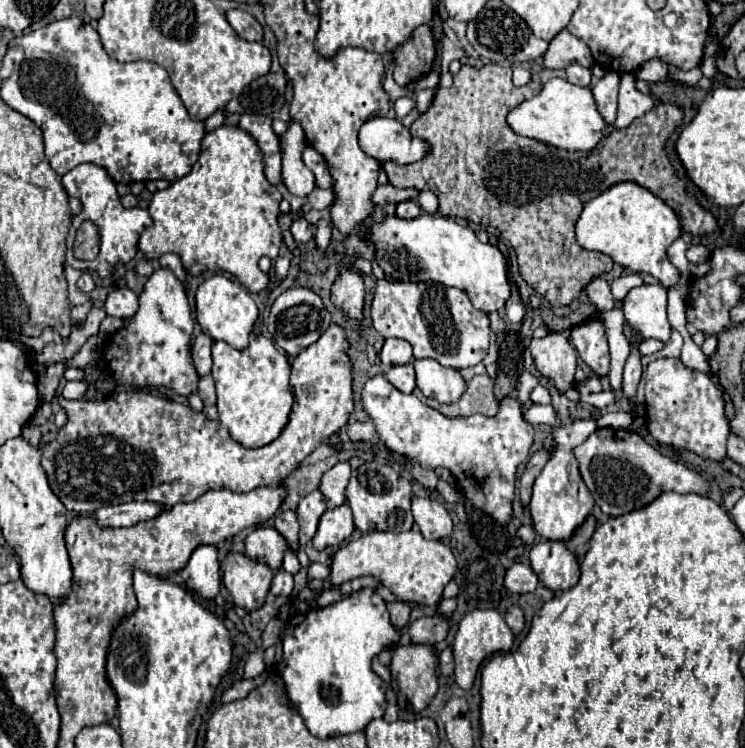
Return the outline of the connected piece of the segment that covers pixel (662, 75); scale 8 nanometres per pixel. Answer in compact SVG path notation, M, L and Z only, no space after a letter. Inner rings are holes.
M653 58L653 60L645 62L640 67L639 72L636 72L636 77L650 83L667 82L667 80L671 80L669 78L669 74L671 74L669 68L671 68L669 62L663 62L659 58Z

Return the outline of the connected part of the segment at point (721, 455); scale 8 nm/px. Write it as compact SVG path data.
M679 358L651 362L645 374L645 404L649 418L647 428L659 444L695 452L705 460L725 460L729 420L723 390L713 384L711 376L685 368Z

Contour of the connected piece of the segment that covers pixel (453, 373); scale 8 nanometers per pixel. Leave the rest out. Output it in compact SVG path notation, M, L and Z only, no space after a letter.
M415 360L413 366L417 372L417 388L427 398L435 398L441 404L455 404L467 390L467 382L459 370L445 368L437 360Z

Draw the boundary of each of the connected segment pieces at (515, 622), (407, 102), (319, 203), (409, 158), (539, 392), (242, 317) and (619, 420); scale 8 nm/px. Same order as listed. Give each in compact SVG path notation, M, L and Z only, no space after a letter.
M515 604L515 606L511 606L509 610L507 610L507 614L505 614L505 622L507 622L507 626L515 632L515 634L519 634L521 630L523 630L523 626L525 626L525 620L523 620L523 610Z
M403 96L403 98L399 98L399 100L393 104L393 108L395 108L397 118L401 120L403 116L407 116L407 114L413 110L413 100L411 100L411 98L407 98L407 96Z
M315 188L309 196L307 196L309 204L301 207L300 211L308 212L311 209L323 210L329 208L335 202L335 192L333 190L323 190L323 188Z
M395 118L367 120L359 130L359 146L379 162L393 160L397 164L417 162L429 150L423 140L413 140L409 130Z
M538 385L531 393L531 400L537 404L549 404L552 401L549 391L542 385Z
M215 274L199 286L195 300L197 300L197 304L195 304L197 322L201 324L205 334L209 334L213 340L227 342L237 350L247 348L249 332L253 330L253 324L257 320L257 304L253 302L253 298L249 296L249 292L245 288L241 288L239 284L231 282L229 278L221 276L221 274Z
M613 412L605 418L599 418L597 424L599 424L599 428L607 428L607 426L611 426L611 428L629 428L633 418L635 418L635 414L629 414L629 412Z

